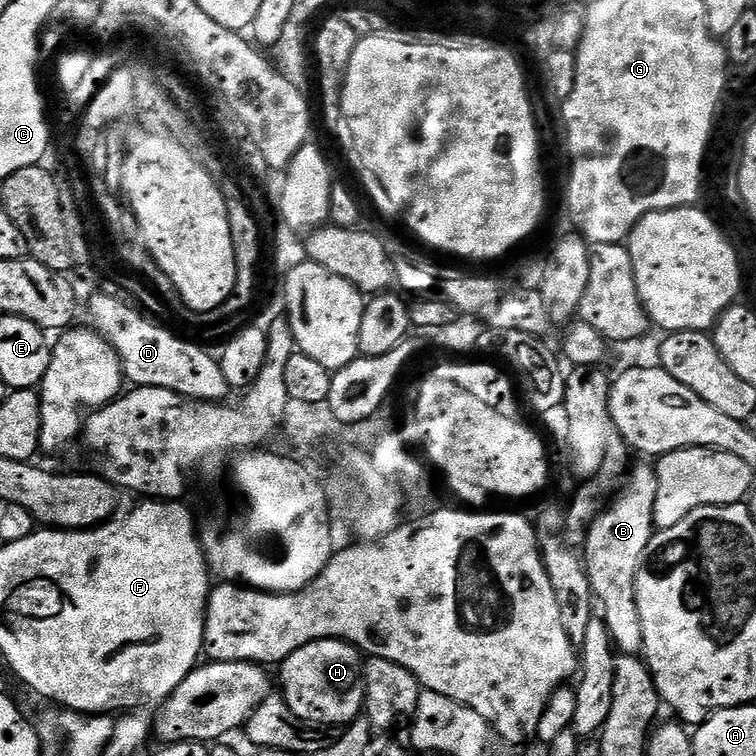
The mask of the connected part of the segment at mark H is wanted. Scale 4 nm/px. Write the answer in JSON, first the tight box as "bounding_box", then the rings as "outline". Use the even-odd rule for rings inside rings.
{"bounding_box":[278,640,366,726],"outline":[[[315,640],[314,642],[310,642],[306,646],[294,650],[294,654],[287,656],[279,665],[278,671],[280,671],[280,680],[278,676],[279,687],[280,684],[284,687],[284,689],[282,689],[284,701],[290,706],[290,710],[294,710],[294,714],[298,714],[298,718],[302,718],[310,725],[319,726],[321,724],[334,724],[337,726],[348,726],[365,711],[364,693],[366,691],[366,660],[360,649],[354,647],[346,640]]]}

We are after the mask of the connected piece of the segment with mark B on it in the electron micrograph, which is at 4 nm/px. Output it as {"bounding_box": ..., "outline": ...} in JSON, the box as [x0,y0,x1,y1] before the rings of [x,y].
{"bounding_box":[582,465,657,656],"outline":[[[648,465],[636,469],[630,478],[606,510],[601,509],[589,523],[582,559],[592,595],[604,617],[608,633],[612,635],[613,645],[623,655],[640,656],[644,651],[644,638],[642,614],[638,614],[636,575],[645,567],[648,547],[656,532],[653,510],[657,476],[655,469]]]}

